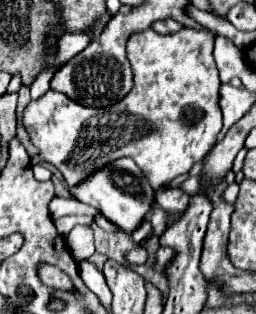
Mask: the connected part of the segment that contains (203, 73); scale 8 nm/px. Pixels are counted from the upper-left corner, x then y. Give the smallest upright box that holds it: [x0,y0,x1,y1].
[22,29,222,189]

